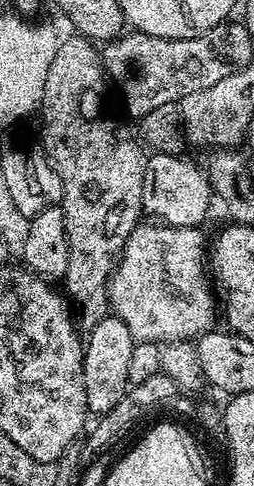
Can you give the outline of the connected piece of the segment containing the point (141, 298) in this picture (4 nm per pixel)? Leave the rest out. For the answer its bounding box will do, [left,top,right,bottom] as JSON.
[108,223,220,342]

